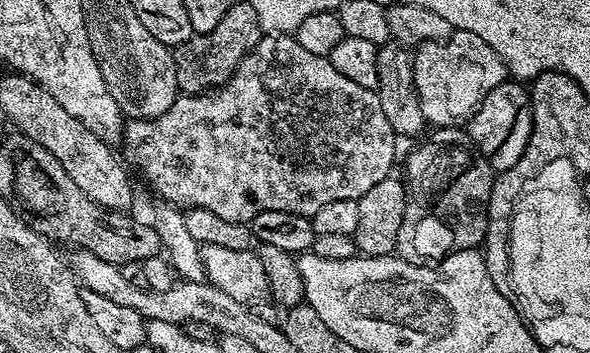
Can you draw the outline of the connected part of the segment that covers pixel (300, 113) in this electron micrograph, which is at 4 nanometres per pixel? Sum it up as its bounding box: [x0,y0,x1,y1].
[123,34,397,224]

